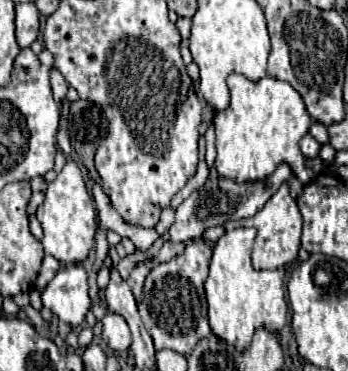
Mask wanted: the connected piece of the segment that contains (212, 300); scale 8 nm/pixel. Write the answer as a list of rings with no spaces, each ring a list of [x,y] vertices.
[[[235,228],[225,232],[213,248],[209,262],[209,276],[205,280],[207,296],[207,320],[215,336],[221,336],[227,344],[239,350],[249,348],[257,328],[277,332],[287,318],[287,300],[283,290],[285,270],[255,270],[251,264],[251,246],[255,240],[255,228]]]

